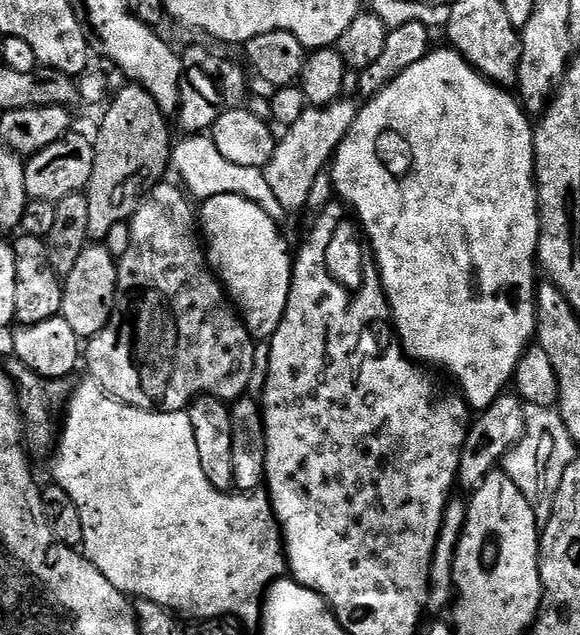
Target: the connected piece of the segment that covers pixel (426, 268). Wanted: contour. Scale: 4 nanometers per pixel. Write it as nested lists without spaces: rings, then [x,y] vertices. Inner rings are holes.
[[[444,46],[440,52],[432,50],[427,53],[425,58],[421,58],[421,62],[417,62],[417,66],[409,66],[409,70],[405,70],[405,74],[401,74],[401,78],[397,78],[389,86],[385,86],[385,90],[381,90],[364,103],[367,105],[363,109],[360,107],[356,111],[355,121],[352,122],[351,128],[345,134],[344,140],[340,142],[339,148],[334,152],[334,157],[329,164],[334,191],[337,193],[338,199],[357,217],[358,223],[363,229],[363,235],[366,236],[367,243],[371,246],[371,253],[375,256],[375,265],[379,267],[379,280],[383,283],[383,293],[387,296],[387,307],[391,310],[391,319],[395,325],[399,343],[403,345],[403,351],[420,365],[430,366],[432,369],[440,368],[441,371],[448,372],[463,387],[463,392],[461,391],[462,399],[466,400],[468,405],[475,410],[488,408],[496,398],[504,395],[506,388],[503,387],[506,384],[508,387],[512,383],[515,367],[521,358],[521,354],[535,340],[535,289],[537,287],[535,255],[539,245],[539,203],[537,202],[537,190],[535,189],[535,128],[522,103],[512,93],[511,97],[507,92],[510,91],[506,87],[486,80],[464,56],[459,55],[450,47]]]

